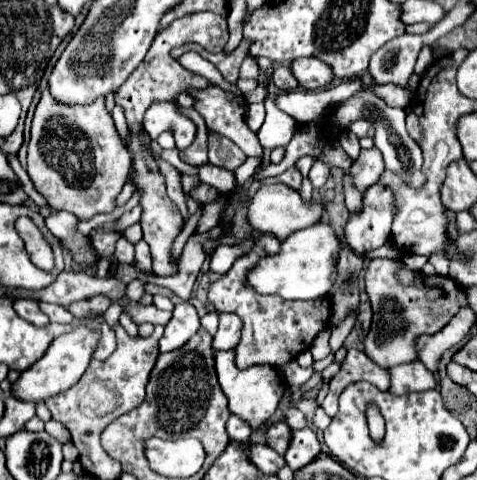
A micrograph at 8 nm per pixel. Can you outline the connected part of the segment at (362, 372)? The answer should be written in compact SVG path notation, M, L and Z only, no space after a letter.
M348 350L348 356L344 358L340 372L330 380L328 394L326 394L326 398L321 404L321 407L331 418L338 412L340 392L348 384L354 384L354 382L360 382L360 380L366 380L366 382L374 384L378 390L388 390L388 386L390 386L388 372L384 368L380 368L378 364L368 360L368 356L364 352Z

